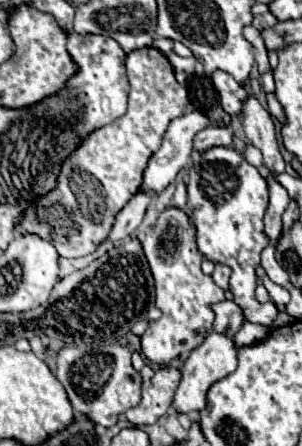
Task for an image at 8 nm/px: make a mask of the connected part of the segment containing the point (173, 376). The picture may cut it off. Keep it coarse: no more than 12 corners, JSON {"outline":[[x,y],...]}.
{"outline":[[161,367],[143,383],[141,403],[125,417],[137,427],[167,413],[179,367]]}

